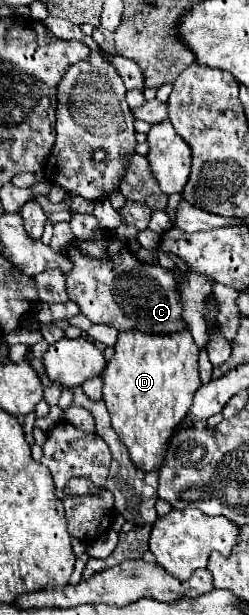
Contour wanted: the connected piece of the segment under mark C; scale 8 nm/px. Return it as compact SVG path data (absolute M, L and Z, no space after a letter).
M107 233L105 239L97 241L77 241L67 255L75 265L67 275L67 295L93 323L115 327L119 333L135 329L169 335L187 329L175 275L163 267L147 267L139 263L125 251L125 245L115 239L113 233Z

